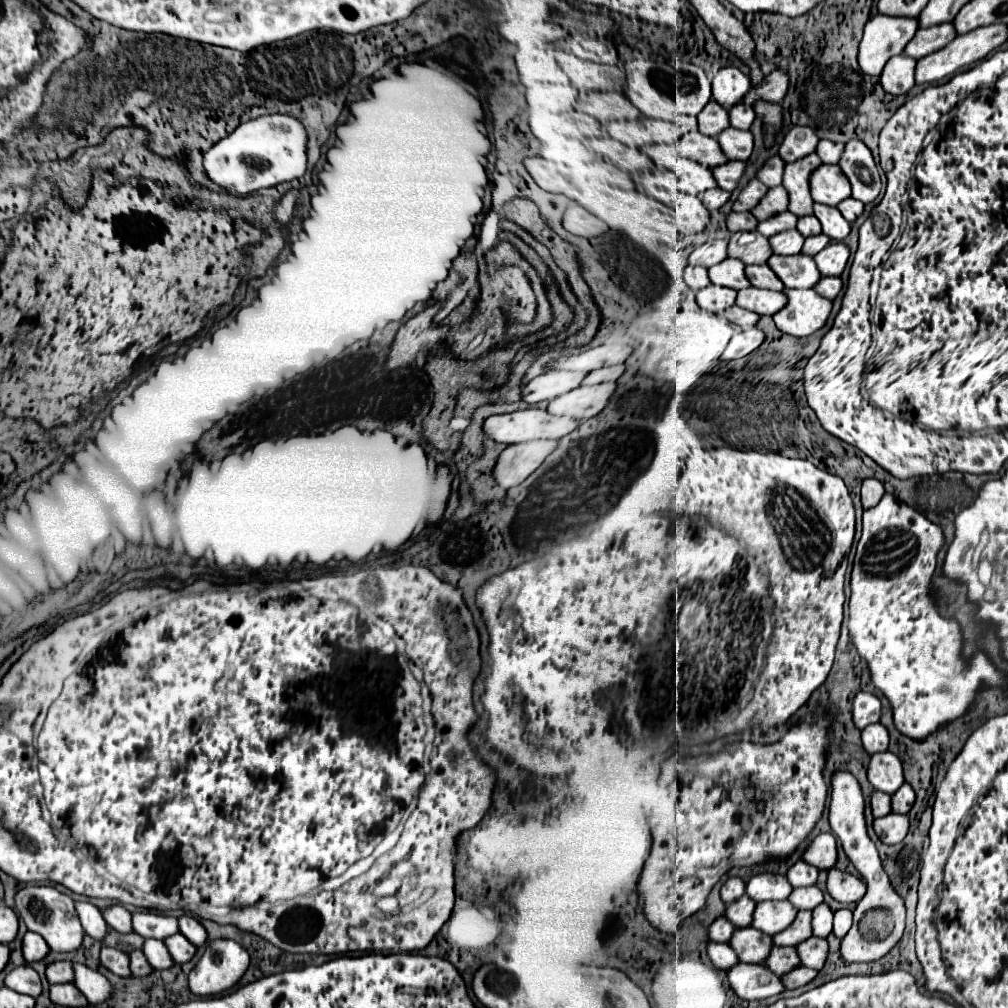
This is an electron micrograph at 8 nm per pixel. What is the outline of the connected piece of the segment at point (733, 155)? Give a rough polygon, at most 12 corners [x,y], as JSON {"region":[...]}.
{"region":[[726,128],[718,142],[730,160],[748,160],[752,132]]}

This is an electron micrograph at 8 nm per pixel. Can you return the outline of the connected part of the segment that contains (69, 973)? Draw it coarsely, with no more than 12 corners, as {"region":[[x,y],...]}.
{"region":[[54,962],[46,968],[50,984],[74,982],[72,962]]}

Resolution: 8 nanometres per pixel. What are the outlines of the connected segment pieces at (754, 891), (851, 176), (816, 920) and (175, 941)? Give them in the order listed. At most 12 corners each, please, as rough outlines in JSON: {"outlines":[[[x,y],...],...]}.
{"outlines":[[[772,872],[752,876],[746,894],[756,902],[786,900],[794,888]],[[860,140],[846,142],[840,168],[852,196],[876,202],[882,176]],[[828,904],[812,912],[814,936],[828,938],[834,912]],[[182,934],[166,938],[176,964],[186,964],[196,946]]]}

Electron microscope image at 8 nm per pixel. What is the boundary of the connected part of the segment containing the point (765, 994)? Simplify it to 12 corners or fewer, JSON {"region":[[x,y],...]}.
{"region":[[740,962],[728,980],[742,1000],[764,1000],[786,990],[766,966]]}

